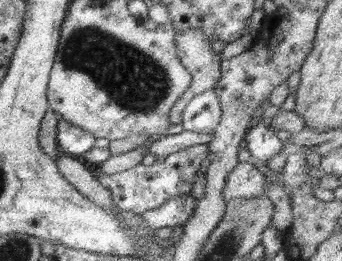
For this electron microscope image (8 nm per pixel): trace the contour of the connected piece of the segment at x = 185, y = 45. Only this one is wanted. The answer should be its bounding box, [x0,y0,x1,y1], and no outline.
[169,27,221,123]

